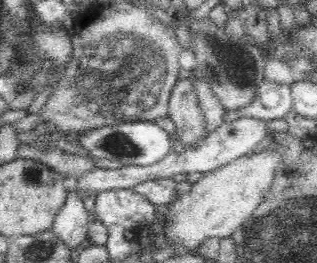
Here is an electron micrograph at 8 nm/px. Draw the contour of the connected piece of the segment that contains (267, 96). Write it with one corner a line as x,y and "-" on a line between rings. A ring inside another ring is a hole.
264,79
258,85
256,97
252,99
252,103
242,107
242,109
225,111
223,121
228,123
228,121
234,121
234,119
240,119
241,117
251,117
267,122
284,118
292,110
292,100
290,85

